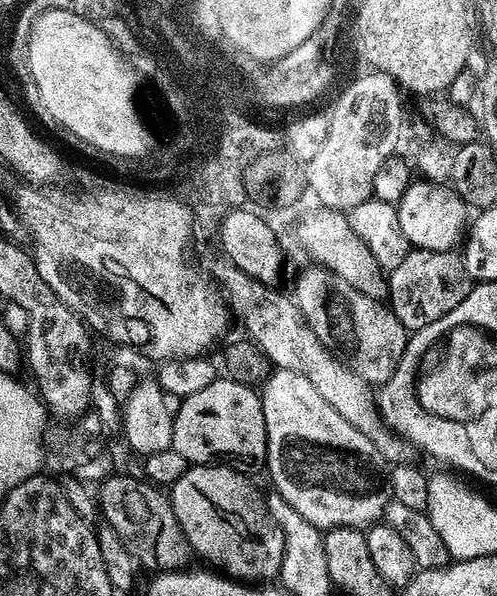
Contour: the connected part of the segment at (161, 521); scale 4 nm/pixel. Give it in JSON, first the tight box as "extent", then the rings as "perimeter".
{"extent":[98,474,194,573],"perimeter":[[[109,474],[99,484],[98,511],[103,522],[108,523],[121,539],[129,554],[139,566],[151,573],[183,572],[194,559],[192,546],[186,541],[174,517],[172,500],[161,488],[132,475]]]}

